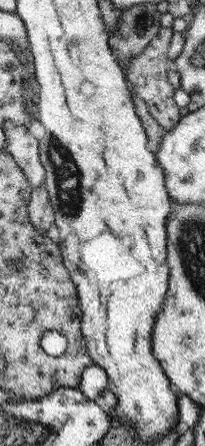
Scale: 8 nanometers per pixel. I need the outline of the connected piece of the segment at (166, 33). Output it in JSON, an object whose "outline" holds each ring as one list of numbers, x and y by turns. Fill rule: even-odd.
{"outline":[[161,28,155,39,143,48,143,51,137,56,127,61,125,79,131,85,133,94,137,94,143,99,149,115,165,131,170,130,180,118,179,107,173,102,173,87,169,84,166,76,167,49,169,49,169,40,171,40,172,29]]}

